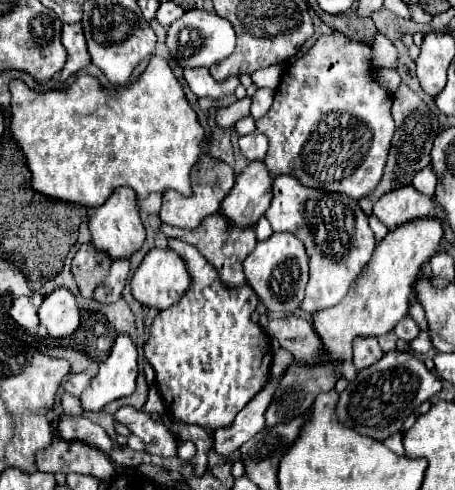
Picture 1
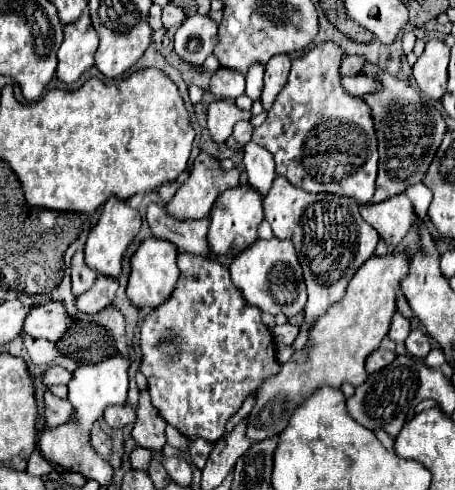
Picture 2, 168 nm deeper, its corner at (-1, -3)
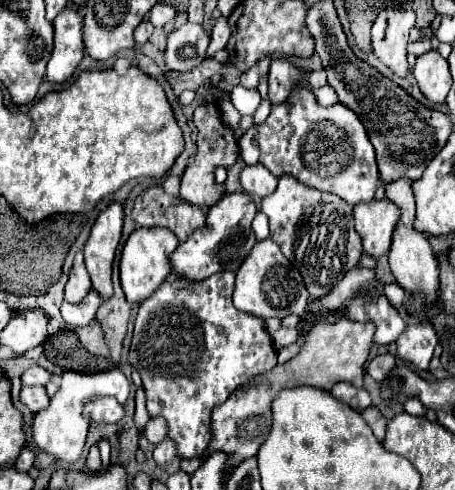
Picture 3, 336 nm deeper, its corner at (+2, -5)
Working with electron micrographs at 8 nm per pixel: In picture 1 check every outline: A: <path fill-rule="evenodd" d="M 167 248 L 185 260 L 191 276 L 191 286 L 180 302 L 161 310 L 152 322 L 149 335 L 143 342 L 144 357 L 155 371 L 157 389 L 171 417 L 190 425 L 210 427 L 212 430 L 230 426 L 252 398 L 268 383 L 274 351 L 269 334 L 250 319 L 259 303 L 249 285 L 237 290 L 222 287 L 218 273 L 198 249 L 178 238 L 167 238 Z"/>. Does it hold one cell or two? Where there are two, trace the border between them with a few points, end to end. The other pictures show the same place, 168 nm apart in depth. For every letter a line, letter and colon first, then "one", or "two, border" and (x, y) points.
A: one

